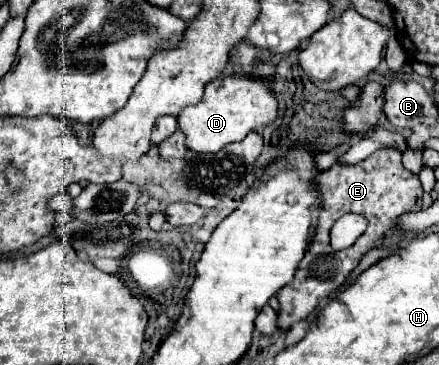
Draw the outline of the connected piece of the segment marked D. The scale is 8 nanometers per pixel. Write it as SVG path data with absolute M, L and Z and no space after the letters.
M218 77L204 89L202 99L196 105L188 105L178 113L178 129L186 135L186 149L192 153L216 153L224 145L242 141L250 131L260 125L268 125L276 119L278 101L270 91L270 85L248 81L248 77Z

